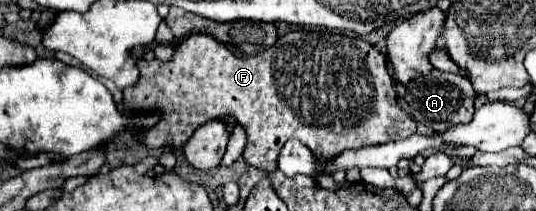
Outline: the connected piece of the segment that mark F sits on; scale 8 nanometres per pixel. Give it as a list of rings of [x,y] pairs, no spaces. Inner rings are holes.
[[[290,31],[282,35],[274,43],[274,47],[268,47],[258,55],[234,55],[218,39],[192,33],[176,47],[170,63],[160,63],[156,59],[148,63],[142,59],[138,61],[138,69],[140,79],[134,87],[128,87],[124,91],[122,107],[132,115],[158,113],[160,121],[154,127],[136,131],[138,141],[148,149],[168,145],[182,147],[202,123],[232,115],[236,123],[242,125],[248,133],[248,143],[244,149],[246,163],[264,171],[274,171],[276,157],[288,139],[298,139],[314,153],[328,159],[344,149],[380,145],[406,139],[416,133],[416,121],[398,107],[392,87],[394,79],[386,71],[386,55],[370,43],[346,35]]]

